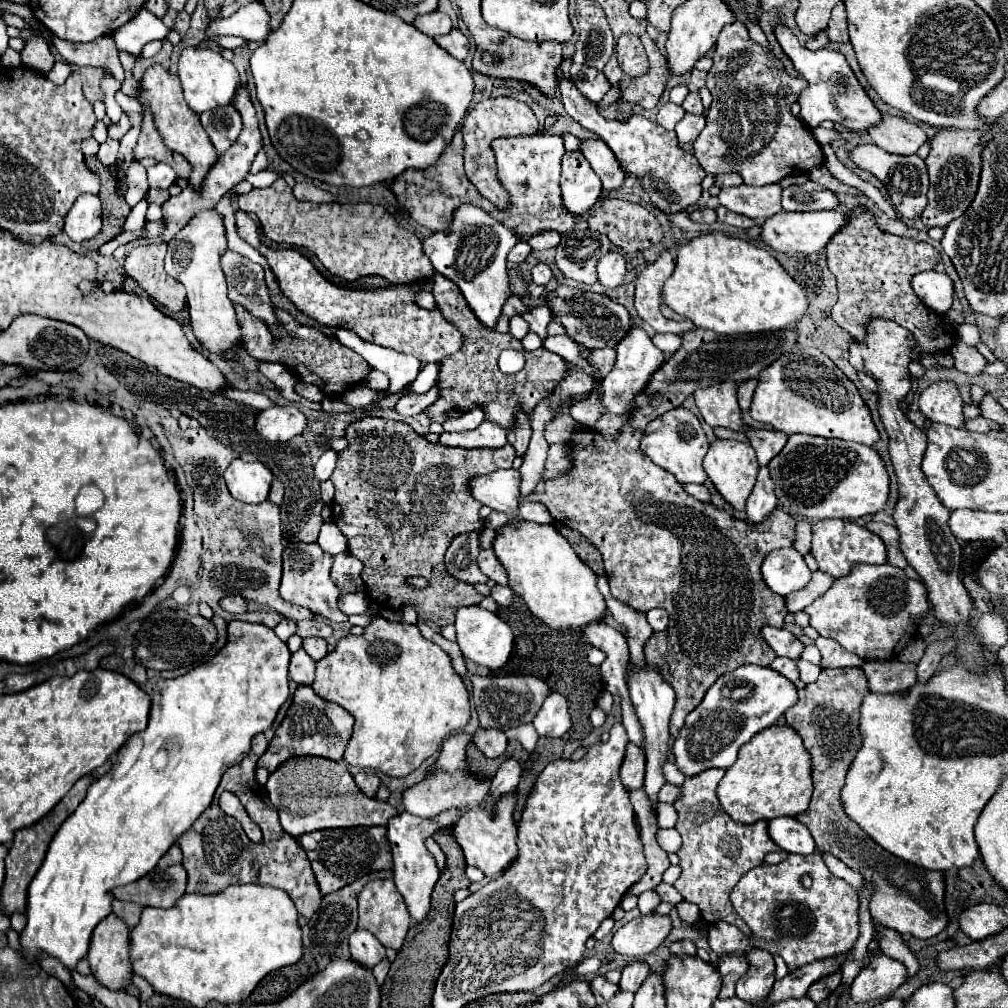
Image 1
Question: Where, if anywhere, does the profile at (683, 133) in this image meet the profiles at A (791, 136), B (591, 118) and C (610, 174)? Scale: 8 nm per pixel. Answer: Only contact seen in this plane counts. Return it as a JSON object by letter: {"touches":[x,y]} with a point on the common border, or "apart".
{"A":{"touches":[703,128]},"B":{"touches":[676,137]},"C":"apart"}

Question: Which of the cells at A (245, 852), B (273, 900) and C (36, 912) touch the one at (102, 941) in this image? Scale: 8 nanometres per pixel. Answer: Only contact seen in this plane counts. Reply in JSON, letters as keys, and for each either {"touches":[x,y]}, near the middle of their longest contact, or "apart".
{"A":"apart","B":{"touches":[129,953]},"C":{"touches":[92,933]}}

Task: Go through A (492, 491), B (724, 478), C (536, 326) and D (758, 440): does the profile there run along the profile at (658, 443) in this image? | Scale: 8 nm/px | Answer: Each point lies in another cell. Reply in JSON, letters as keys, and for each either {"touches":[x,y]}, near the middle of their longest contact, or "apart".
{"A":"apart","B":{"touches":[702,463]},"C":"apart","D":"apart"}

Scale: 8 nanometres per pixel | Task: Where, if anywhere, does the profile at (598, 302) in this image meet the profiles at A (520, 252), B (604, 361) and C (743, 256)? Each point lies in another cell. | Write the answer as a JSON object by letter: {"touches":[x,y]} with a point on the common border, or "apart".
{"A":"apart","B":{"touches":[603,348]},"C":"apart"}

